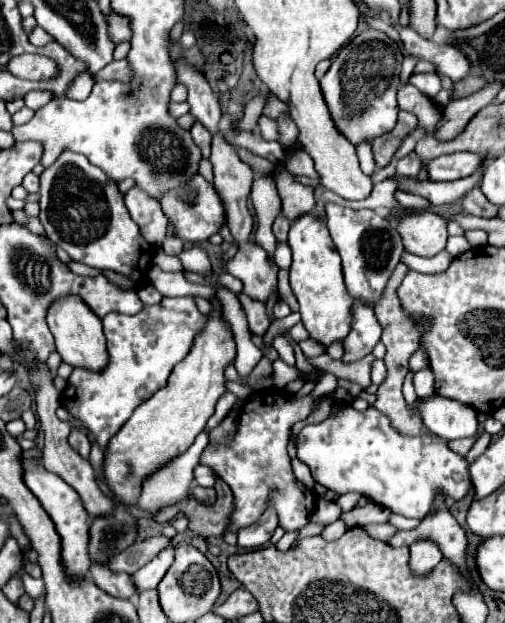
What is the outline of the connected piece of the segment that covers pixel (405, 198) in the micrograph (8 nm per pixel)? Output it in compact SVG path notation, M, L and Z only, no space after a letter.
M396 192L396 198L400 200L400 204L406 210L426 210L426 208L432 206L422 196L416 196L416 194L410 194L410 192Z

